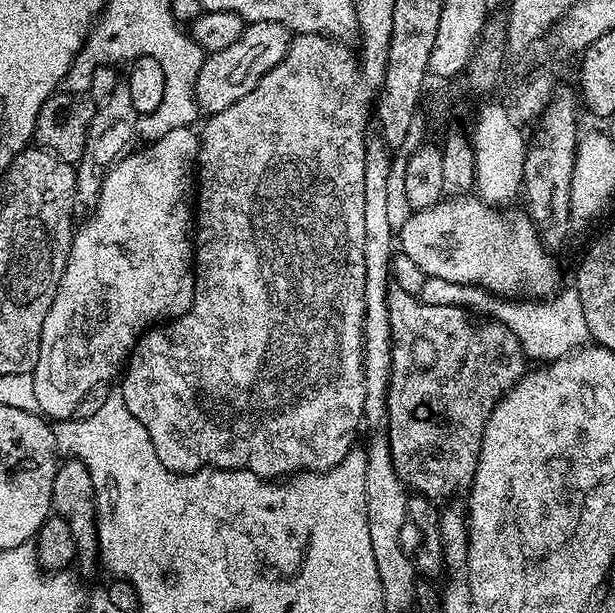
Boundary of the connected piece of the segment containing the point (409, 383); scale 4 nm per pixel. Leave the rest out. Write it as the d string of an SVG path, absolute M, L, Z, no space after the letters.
M390 286L387 290L388 318L391 322L391 376L387 388L387 418L385 434L389 440L391 460L395 466L395 472L407 489L413 490L417 495L426 496L435 502L443 502L449 496L454 496L458 491L469 489L474 475L478 469L480 458L480 446L484 426L492 414L498 399L514 385L519 378L526 375L528 361L522 352L522 343L516 336L493 318L475 318L465 307L457 304L424 304L418 296L408 294L404 290Z

